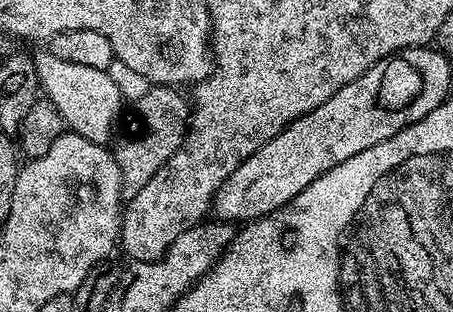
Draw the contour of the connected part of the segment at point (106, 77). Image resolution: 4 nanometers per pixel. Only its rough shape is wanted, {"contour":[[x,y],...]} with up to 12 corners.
{"contour":[[50,53],[33,62],[46,102],[110,144],[125,96],[110,70]]}

